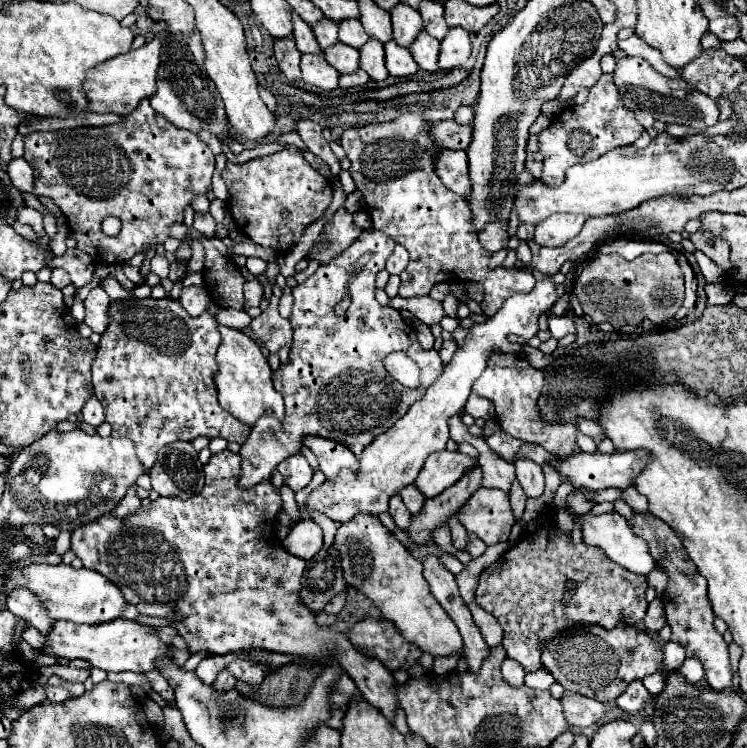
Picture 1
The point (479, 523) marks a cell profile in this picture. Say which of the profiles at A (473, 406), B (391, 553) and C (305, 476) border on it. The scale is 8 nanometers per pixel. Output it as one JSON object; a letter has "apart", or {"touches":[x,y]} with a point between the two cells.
{"A":"apart","B":"apart","C":"apart"}

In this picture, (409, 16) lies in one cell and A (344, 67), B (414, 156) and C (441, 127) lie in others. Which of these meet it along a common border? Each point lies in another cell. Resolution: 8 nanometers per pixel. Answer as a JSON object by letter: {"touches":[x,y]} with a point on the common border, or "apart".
{"A":"apart","B":"apart","C":"apart"}

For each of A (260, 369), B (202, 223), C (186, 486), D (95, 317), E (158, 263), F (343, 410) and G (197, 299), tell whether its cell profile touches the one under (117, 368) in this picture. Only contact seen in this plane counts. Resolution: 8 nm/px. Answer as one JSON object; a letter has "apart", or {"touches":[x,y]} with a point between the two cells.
{"A":{"touches":[215,384]},"B":"apart","C":{"touches":[163,446]},"D":{"touches":[108,318]},"E":"apart","F":{"touches":[247,436]},"G":{"touches":[187,311]}}

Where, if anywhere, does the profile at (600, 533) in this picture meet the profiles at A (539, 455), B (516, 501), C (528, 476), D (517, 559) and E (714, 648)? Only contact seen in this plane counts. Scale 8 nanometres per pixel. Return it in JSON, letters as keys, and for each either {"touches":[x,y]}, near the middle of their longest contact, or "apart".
{"A":"apart","B":"apart","C":"apart","D":{"touches":[611,559]},"E":{"touches":[642,539]}}

